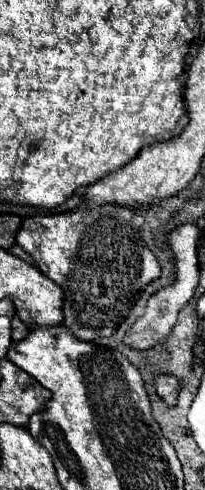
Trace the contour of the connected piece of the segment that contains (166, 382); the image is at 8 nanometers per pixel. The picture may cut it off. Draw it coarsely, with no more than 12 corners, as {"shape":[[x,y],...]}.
{"shape":[[158,376],[156,390],[166,404],[176,404],[178,380]]}

